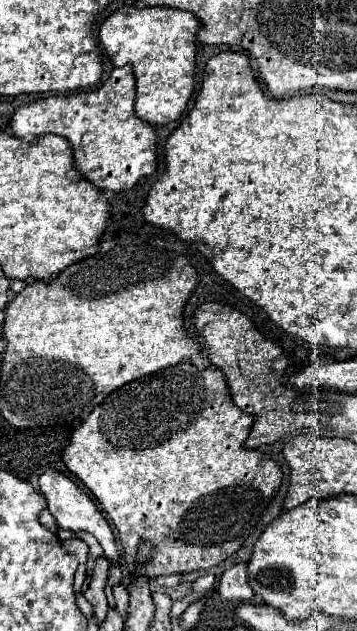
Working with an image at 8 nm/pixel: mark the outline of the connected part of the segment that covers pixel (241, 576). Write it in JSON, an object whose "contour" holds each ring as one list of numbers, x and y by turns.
{"contour":[[235,564,229,570,225,570,219,580,217,592,219,592,219,598,227,602,249,602,253,598,253,590,249,586,247,566]]}

